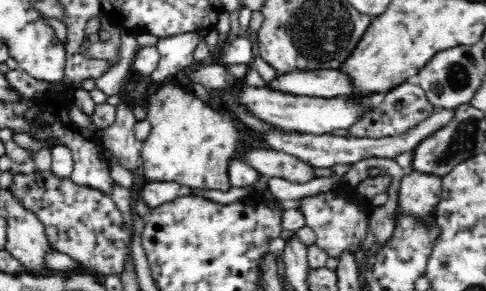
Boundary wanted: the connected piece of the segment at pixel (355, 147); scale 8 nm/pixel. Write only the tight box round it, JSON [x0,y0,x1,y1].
[255,108,456,168]

